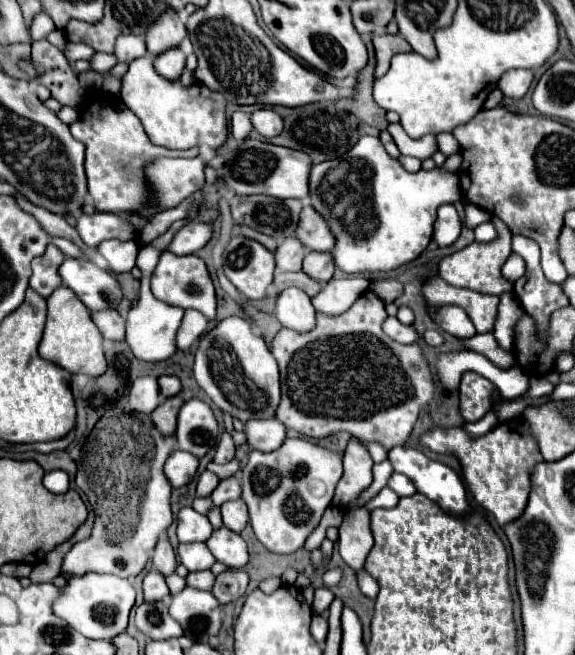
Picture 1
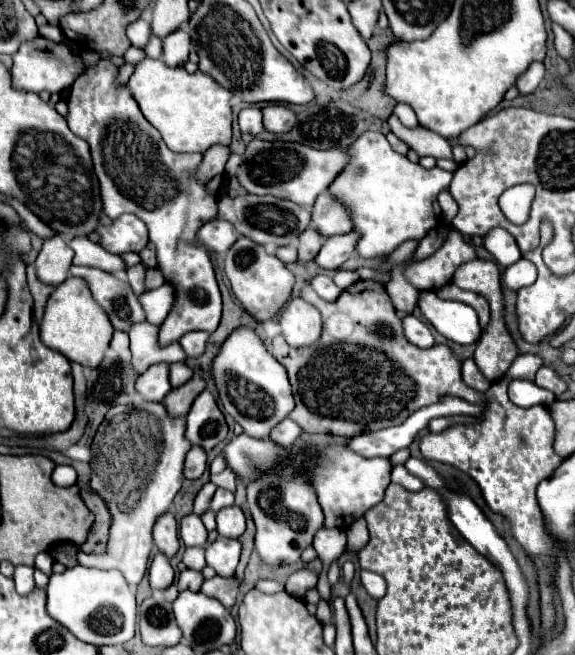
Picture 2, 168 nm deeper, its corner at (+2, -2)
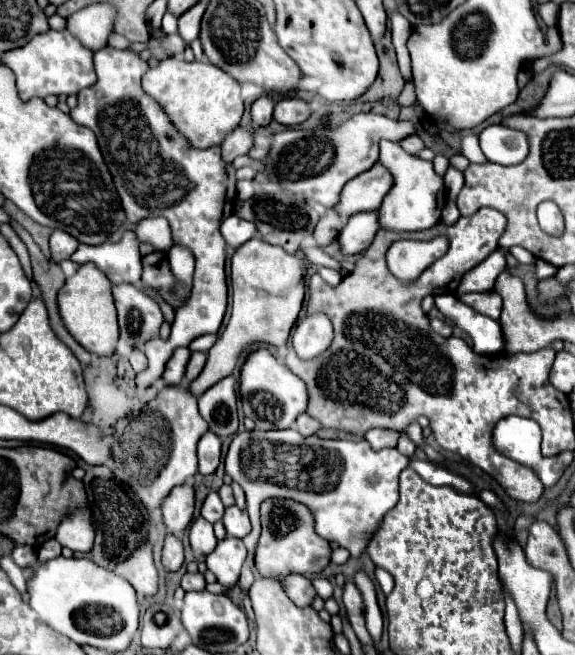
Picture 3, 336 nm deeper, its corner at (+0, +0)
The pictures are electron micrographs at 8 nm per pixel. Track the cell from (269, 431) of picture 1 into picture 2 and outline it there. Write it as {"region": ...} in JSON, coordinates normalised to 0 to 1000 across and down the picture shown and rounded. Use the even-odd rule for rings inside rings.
{"region":[[[497,638],[497,641],[490,641],[490,644],[470,660],[470,669],[480,672],[487,681],[504,684],[508,678],[515,678],[515,672],[522,669],[522,663],[525,663],[522,650],[518,650],[511,641]]]}

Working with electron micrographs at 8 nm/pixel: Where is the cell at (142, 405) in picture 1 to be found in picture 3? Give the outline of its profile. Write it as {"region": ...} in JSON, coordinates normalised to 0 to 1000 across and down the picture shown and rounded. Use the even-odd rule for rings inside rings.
{"region":[[[327,531],[303,534],[303,540],[289,553],[289,562],[285,562],[285,571],[282,571],[282,586],[285,589],[310,589],[310,583],[317,583],[327,547],[330,547],[330,534]]]}

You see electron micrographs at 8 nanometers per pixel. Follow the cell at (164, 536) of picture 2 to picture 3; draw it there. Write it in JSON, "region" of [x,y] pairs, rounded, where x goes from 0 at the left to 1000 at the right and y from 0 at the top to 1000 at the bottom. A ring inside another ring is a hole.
{"region":[[[317,739],[303,745],[282,766],[285,803],[296,815],[313,818],[317,809],[330,800],[337,785],[337,748],[334,739]]]}

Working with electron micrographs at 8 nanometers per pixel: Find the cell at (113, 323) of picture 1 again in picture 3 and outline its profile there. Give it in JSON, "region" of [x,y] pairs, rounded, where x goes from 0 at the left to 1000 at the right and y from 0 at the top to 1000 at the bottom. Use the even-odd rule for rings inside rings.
{"region":[[[230,534],[230,540],[223,544],[223,553],[230,556],[230,562],[237,568],[247,568],[254,562],[254,544],[250,544],[247,534]]]}

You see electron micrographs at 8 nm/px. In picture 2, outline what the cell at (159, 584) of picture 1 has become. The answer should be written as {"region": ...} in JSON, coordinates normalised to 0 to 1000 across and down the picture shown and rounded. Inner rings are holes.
{"region":[[[275,843],[268,849],[268,855],[264,855],[264,864],[261,864],[261,895],[268,901],[292,898],[299,892],[299,885],[303,885],[303,867],[299,867],[299,861],[296,861],[296,855],[292,855],[289,846]]]}

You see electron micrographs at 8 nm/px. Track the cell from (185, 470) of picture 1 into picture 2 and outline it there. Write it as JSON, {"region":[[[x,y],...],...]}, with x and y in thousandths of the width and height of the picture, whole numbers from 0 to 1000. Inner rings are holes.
{"region":[[[334,681],[334,687],[330,687],[327,696],[323,696],[320,727],[330,730],[330,733],[348,730],[348,727],[355,724],[355,718],[358,718],[358,702],[362,702],[362,696],[358,696],[355,684],[348,684],[348,681]]]}

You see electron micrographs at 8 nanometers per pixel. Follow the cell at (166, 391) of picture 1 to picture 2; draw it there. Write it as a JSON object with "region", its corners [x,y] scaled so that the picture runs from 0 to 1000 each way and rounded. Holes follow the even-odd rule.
{"region":[[[323,553],[296,556],[296,580],[299,580],[299,592],[310,592],[310,589],[323,586],[330,577],[334,577],[334,562],[323,559]]]}

